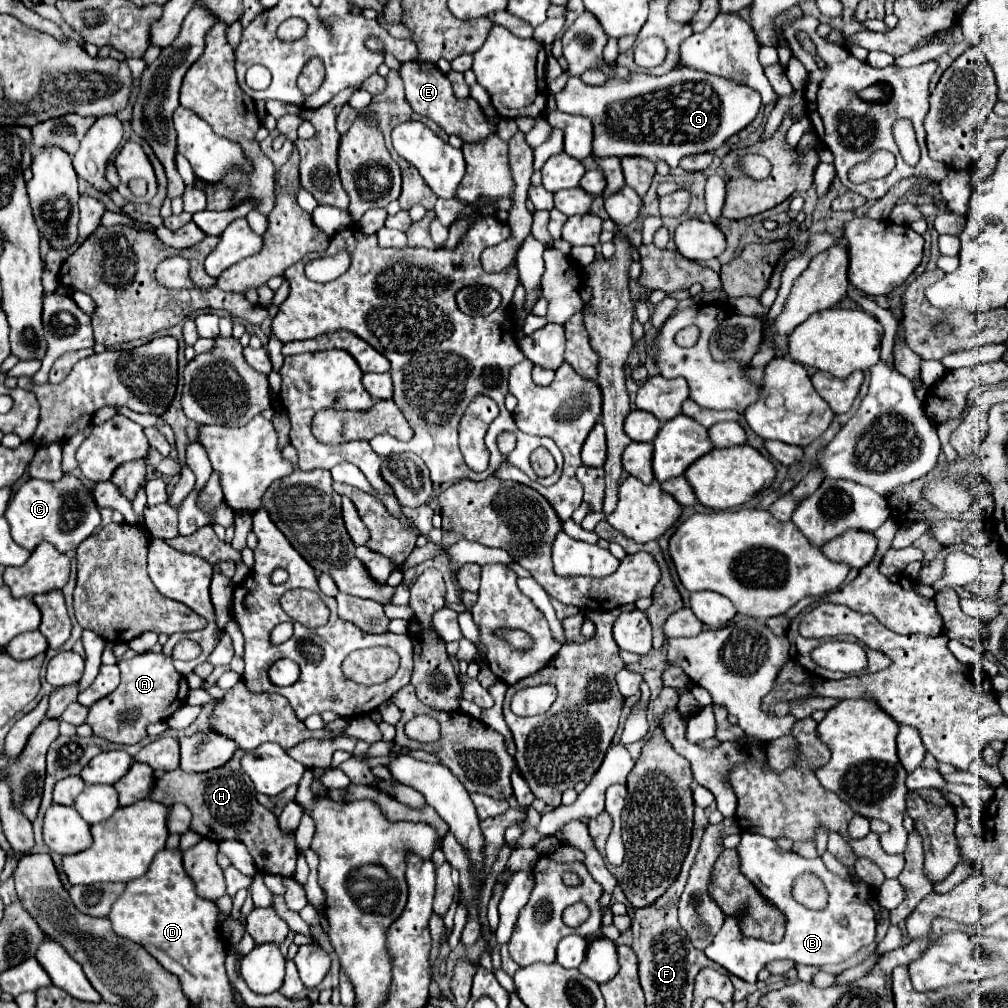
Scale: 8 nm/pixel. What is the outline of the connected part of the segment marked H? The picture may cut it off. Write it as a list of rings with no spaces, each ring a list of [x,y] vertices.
[[[238,750],[228,764],[202,774],[188,774],[180,768],[174,772],[166,772],[154,782],[150,798],[152,800],[170,798],[170,800],[158,800],[162,804],[174,804],[174,802],[186,804],[192,812],[192,824],[190,824],[192,832],[216,842],[238,840],[252,854],[260,874],[278,874],[282,878],[290,878],[296,872],[296,858],[298,858],[294,836],[284,834],[278,826],[278,818],[268,808],[258,804],[254,784],[240,768],[242,754],[244,752]]]

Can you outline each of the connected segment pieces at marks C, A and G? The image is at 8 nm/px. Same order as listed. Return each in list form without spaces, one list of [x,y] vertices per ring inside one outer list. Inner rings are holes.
[[[64,474],[58,482],[48,480],[26,480],[10,498],[4,518],[10,524],[10,534],[16,544],[26,550],[34,550],[42,540],[56,546],[60,552],[70,552],[84,542],[96,526],[100,526],[102,516],[100,508],[96,508],[96,500],[92,500],[92,488],[84,486],[84,482],[72,474]],[[74,508],[84,508],[84,518],[76,524]]]
[[[144,652],[130,660],[118,662],[122,682],[120,686],[90,706],[86,722],[92,726],[94,734],[106,738],[116,744],[136,744],[146,738],[146,726],[154,722],[162,722],[172,716],[174,710],[182,706],[180,694],[184,694],[184,704],[188,696],[186,678],[176,672],[172,666],[172,658],[164,654]]]
[[[674,68],[664,76],[632,74],[628,80],[612,78],[602,86],[586,86],[580,78],[568,78],[566,86],[554,94],[558,110],[580,114],[594,122],[594,154],[596,156],[644,156],[652,162],[664,160],[668,166],[678,166],[680,158],[716,150],[732,134],[746,128],[760,110],[760,94],[734,80],[712,76],[692,68]]]

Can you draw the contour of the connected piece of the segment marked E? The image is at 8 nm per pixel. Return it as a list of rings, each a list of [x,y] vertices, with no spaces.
[[[418,60],[404,62],[400,68],[400,76],[404,80],[406,100],[412,106],[412,110],[416,114],[422,114],[422,116],[434,120],[446,134],[456,134],[464,142],[476,142],[476,140],[484,140],[488,134],[496,132],[496,128],[486,122],[482,108],[472,98],[468,98],[468,100],[454,98],[448,78],[438,70],[436,64],[418,62]]]

